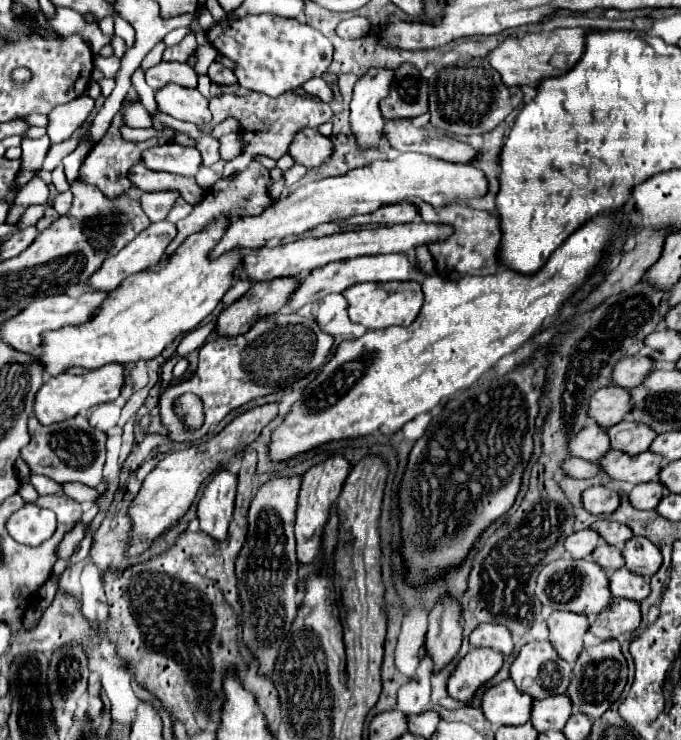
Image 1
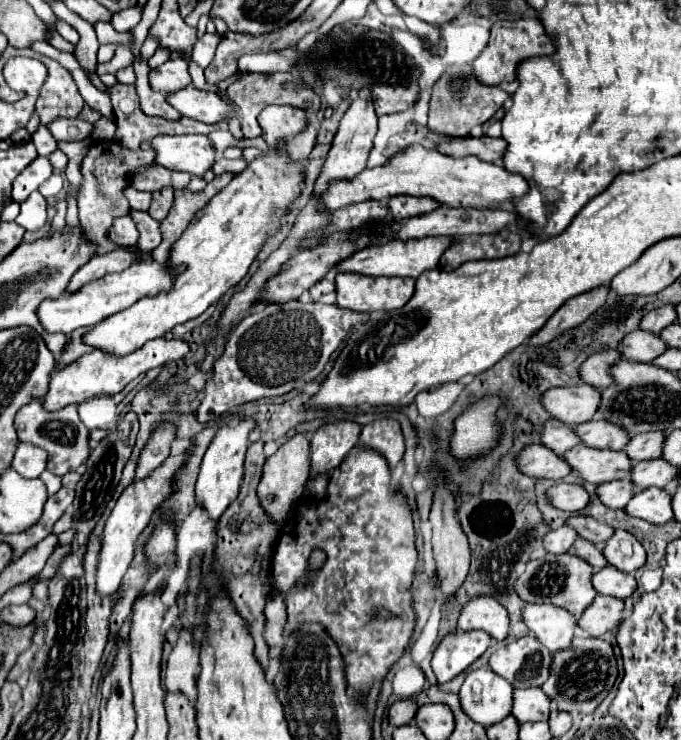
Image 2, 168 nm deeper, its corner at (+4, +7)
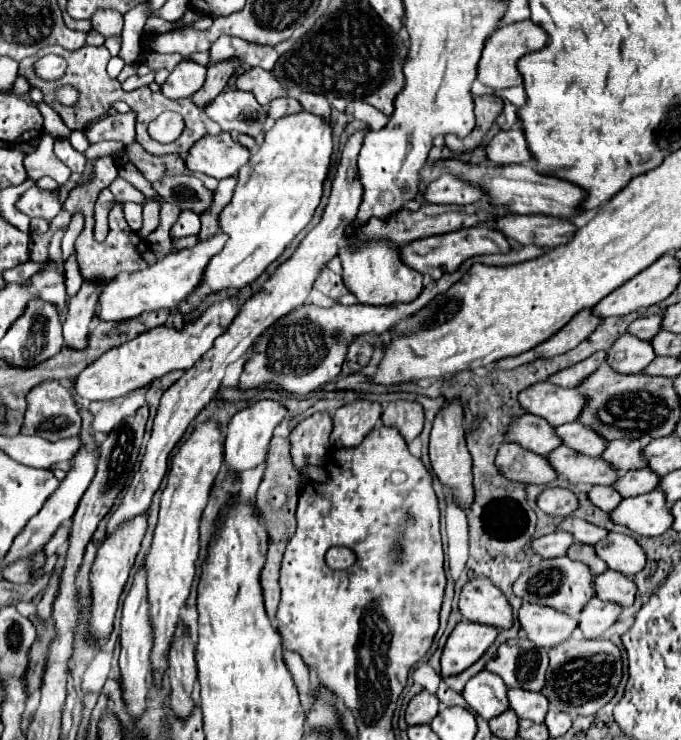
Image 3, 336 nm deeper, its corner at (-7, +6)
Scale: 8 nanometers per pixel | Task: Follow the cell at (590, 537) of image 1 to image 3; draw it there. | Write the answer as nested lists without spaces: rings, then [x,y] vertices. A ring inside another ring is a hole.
[[[555,530],[547,536],[541,536],[541,538],[535,538],[531,542],[531,548],[541,556],[541,558],[557,558],[557,556],[563,556],[567,554],[569,546],[573,544],[573,536],[571,532],[563,532],[563,530]]]

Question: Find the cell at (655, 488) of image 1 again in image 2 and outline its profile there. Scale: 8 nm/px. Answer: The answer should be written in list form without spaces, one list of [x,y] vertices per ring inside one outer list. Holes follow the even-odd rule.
[[[624,479],[624,481],[602,483],[602,485],[596,487],[596,495],[600,497],[600,501],[606,507],[610,507],[610,509],[622,509],[624,503],[628,503],[628,499],[634,495],[632,481]]]

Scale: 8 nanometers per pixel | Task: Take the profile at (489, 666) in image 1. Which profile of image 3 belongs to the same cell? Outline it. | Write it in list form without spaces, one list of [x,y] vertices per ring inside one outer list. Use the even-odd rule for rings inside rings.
[[[459,622],[455,630],[449,634],[441,654],[443,678],[461,674],[471,664],[475,664],[485,654],[485,650],[495,642],[497,634],[499,632],[493,626]]]

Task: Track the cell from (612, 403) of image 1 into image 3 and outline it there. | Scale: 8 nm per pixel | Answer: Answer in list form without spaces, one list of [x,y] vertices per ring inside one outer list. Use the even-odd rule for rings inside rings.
[[[539,382],[525,388],[519,394],[519,402],[527,412],[549,420],[553,426],[559,426],[579,420],[579,412],[583,412],[587,406],[587,396],[583,396],[579,390],[555,388],[555,384]]]

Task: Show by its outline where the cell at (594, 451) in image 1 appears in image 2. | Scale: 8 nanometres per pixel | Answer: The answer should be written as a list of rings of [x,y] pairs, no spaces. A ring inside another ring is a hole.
[[[548,419],[542,425],[540,443],[544,447],[552,449],[556,455],[562,455],[564,451],[568,451],[568,447],[578,445],[580,439],[576,439],[576,435],[572,435],[572,429],[566,423],[560,423],[556,419]]]

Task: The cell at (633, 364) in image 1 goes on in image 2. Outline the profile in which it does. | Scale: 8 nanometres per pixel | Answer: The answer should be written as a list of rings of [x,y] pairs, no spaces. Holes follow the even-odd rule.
[[[606,349],[606,351],[592,353],[578,367],[578,375],[580,375],[582,383],[588,383],[588,385],[592,385],[596,389],[608,387],[608,383],[612,381],[612,377],[608,375],[608,367],[612,363],[616,363],[618,359],[620,359],[620,351],[618,349]]]

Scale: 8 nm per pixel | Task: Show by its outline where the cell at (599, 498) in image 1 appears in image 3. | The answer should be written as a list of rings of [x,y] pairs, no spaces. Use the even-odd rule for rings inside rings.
[[[545,488],[537,498],[537,506],[545,514],[565,518],[565,516],[569,516],[571,512],[575,512],[579,508],[579,500],[567,488]]]

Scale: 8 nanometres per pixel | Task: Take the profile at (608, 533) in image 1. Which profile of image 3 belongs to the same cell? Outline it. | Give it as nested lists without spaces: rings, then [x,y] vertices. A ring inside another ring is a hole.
[[[565,518],[559,526],[561,526],[561,530],[571,532],[577,542],[591,544],[591,546],[595,546],[597,540],[603,540],[603,536],[609,534],[605,528],[595,526],[595,524],[587,522],[587,520],[581,520],[581,518]]]

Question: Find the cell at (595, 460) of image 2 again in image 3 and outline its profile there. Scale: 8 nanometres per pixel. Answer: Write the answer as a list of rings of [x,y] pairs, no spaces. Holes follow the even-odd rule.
[[[557,448],[549,454],[549,464],[563,474],[571,484],[615,484],[619,480],[619,472],[603,460],[593,456],[583,456],[579,452],[571,452],[571,448]]]

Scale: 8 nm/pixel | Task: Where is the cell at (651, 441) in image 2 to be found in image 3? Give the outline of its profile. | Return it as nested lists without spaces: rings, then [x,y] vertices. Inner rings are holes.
[[[611,440],[601,458],[615,466],[619,472],[647,466],[647,460],[643,460],[643,446],[639,444],[639,440]]]

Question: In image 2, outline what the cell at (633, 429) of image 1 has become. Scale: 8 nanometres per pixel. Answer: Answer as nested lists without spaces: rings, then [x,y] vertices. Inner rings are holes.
[[[590,419],[574,427],[574,433],[586,447],[594,449],[612,449],[620,451],[624,443],[628,443],[628,435],[620,431],[620,427],[612,427],[612,423],[604,423],[604,419]]]

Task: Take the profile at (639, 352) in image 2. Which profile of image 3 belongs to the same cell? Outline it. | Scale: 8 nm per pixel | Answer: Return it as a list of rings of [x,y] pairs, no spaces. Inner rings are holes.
[[[623,334],[607,352],[607,364],[621,374],[643,372],[655,358],[657,356],[655,350],[651,350],[651,342],[639,340],[631,334]]]

